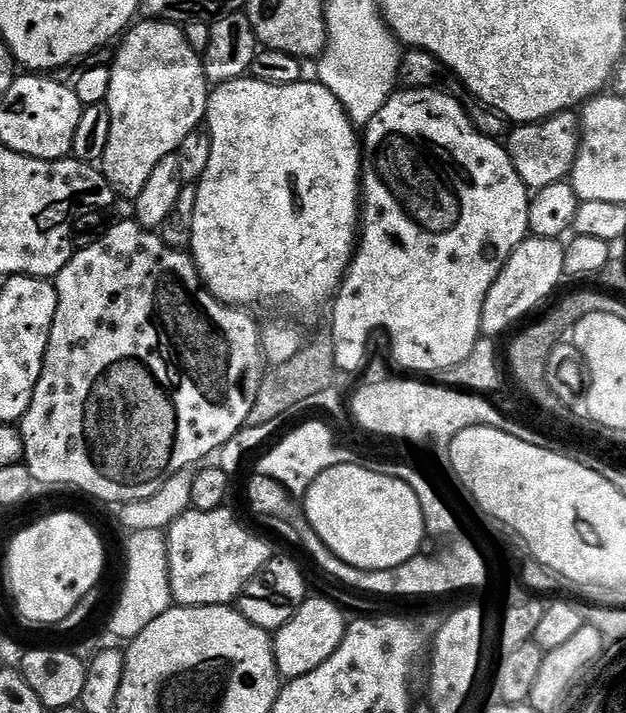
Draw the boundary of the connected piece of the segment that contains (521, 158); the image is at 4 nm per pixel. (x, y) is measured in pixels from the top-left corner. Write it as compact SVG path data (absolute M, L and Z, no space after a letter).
M561 114L558 116L549 116L546 120L538 120L530 124L520 124L506 139L506 149L508 157L512 159L512 165L517 174L520 175L520 181L526 185L529 190L539 190L550 186L551 184L561 183L569 175L572 169L572 163L576 158L576 146L578 143L578 120L575 115Z

